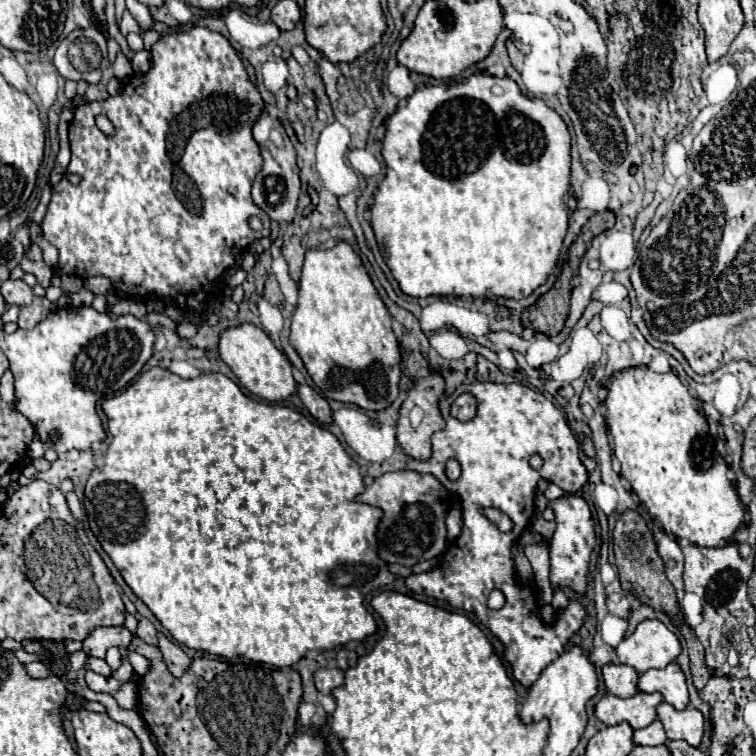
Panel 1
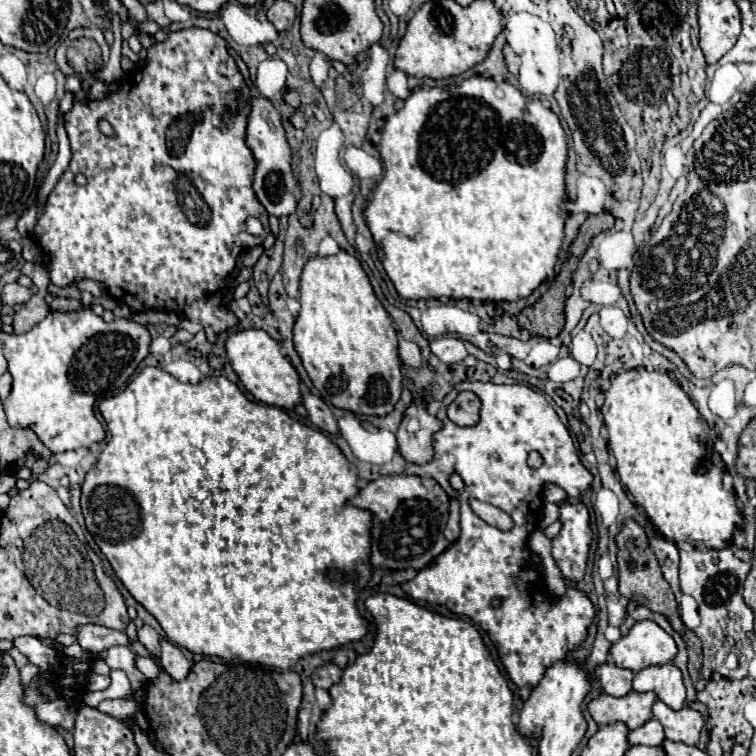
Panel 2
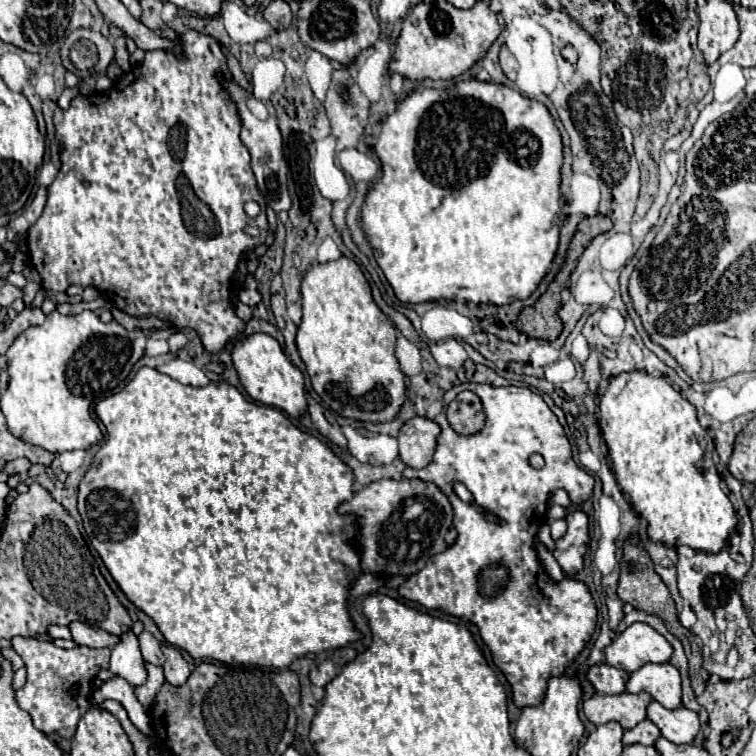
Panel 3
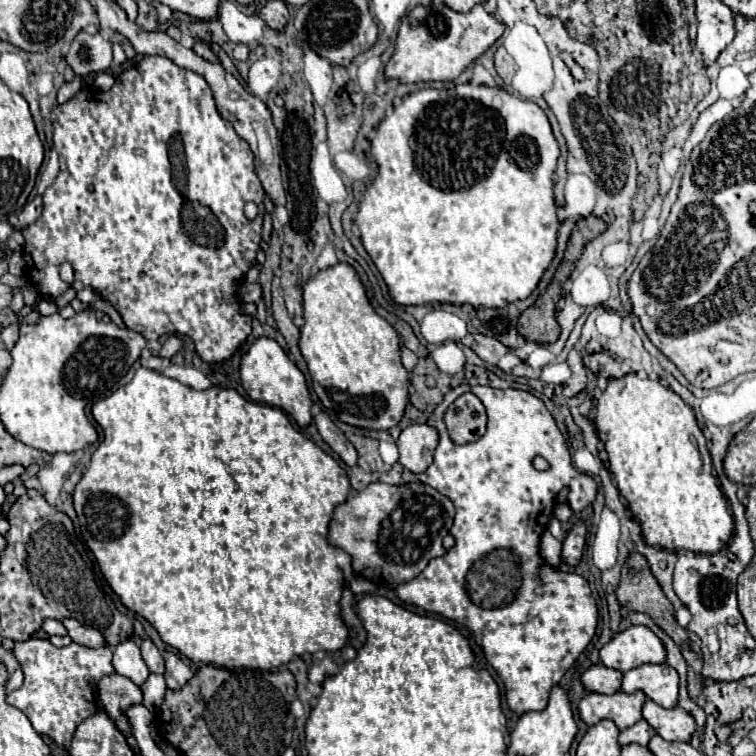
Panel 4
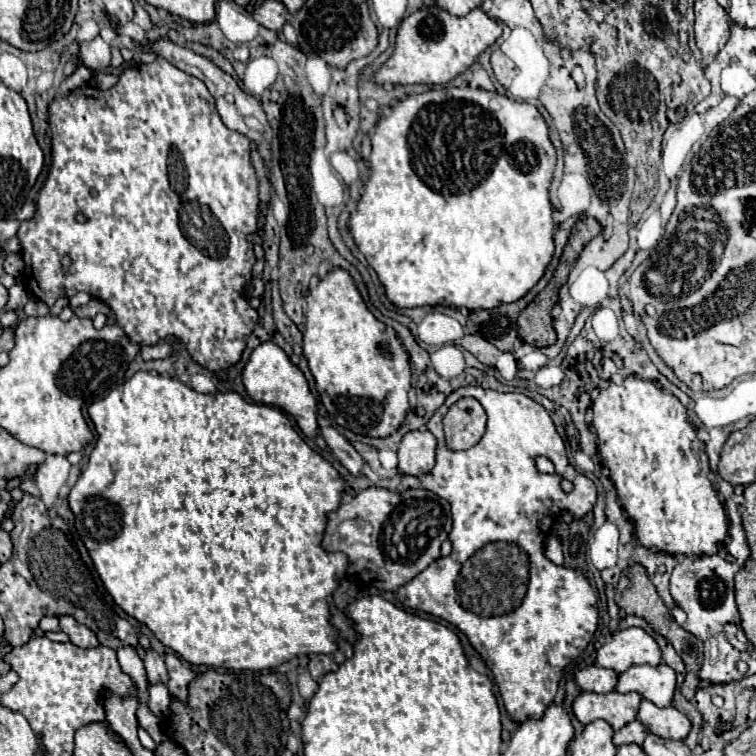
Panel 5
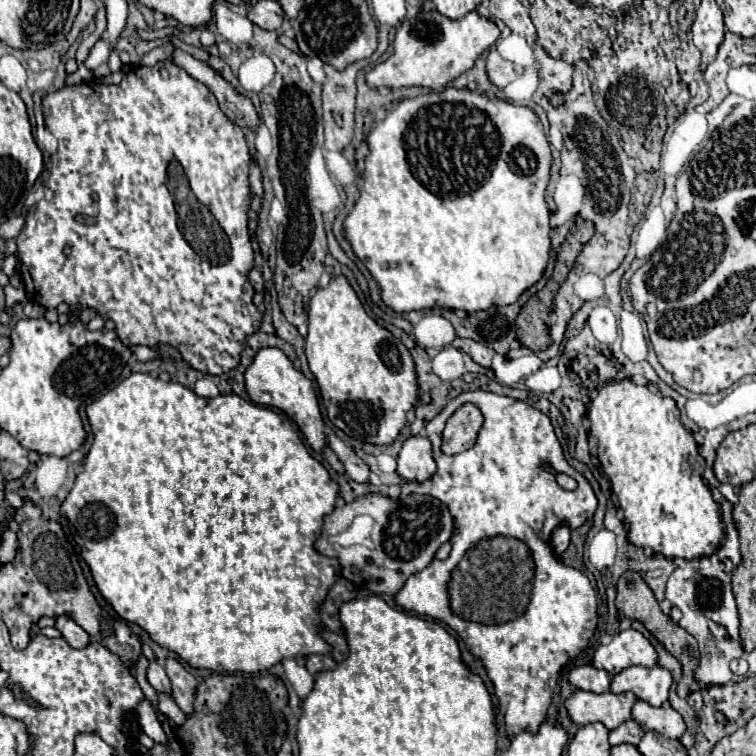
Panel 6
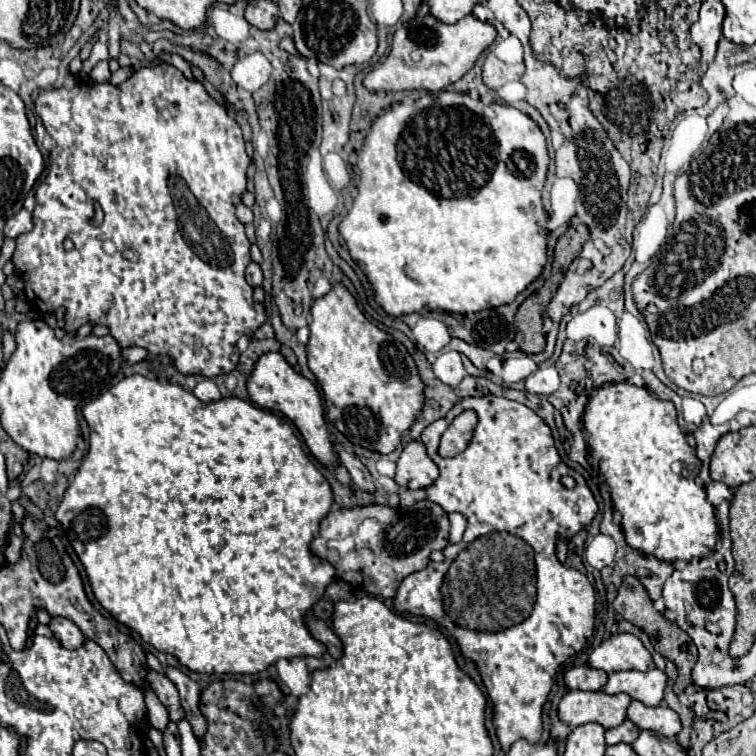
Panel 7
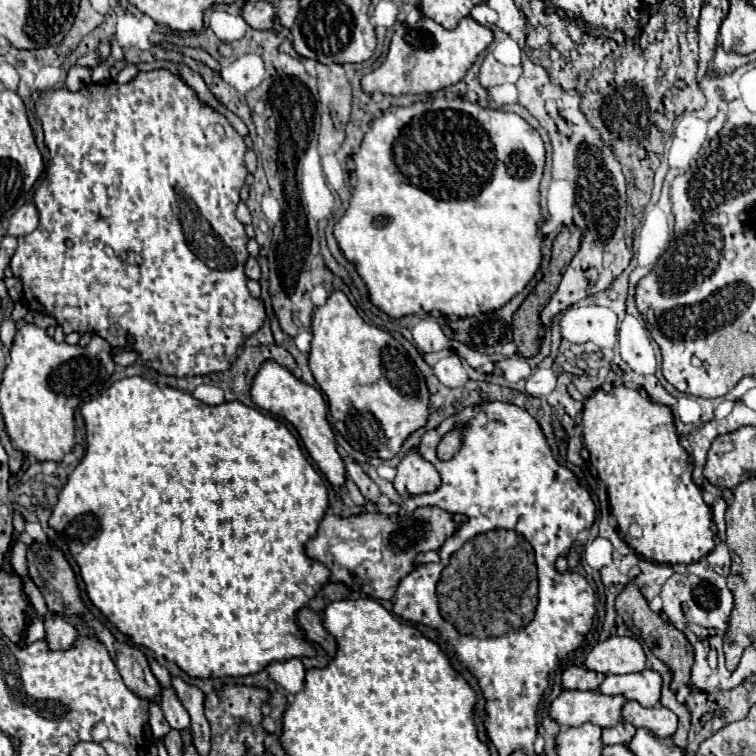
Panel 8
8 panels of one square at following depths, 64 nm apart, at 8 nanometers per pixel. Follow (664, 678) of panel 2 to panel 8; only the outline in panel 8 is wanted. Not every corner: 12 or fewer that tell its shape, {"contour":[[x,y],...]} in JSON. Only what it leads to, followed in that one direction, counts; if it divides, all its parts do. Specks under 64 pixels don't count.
{"contour":[[646,668],[606,676],[598,692],[624,696],[650,708],[660,700],[662,678]]}

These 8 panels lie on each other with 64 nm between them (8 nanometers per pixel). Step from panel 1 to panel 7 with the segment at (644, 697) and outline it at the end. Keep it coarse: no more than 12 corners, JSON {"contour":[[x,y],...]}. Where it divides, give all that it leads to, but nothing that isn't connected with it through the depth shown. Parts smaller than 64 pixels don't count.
{"contour":[[568,690],[558,716],[568,726],[626,720],[628,694]]}

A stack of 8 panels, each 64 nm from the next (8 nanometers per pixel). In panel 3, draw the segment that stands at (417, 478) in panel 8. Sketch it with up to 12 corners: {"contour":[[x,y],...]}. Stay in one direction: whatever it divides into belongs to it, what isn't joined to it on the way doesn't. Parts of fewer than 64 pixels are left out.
{"contour":[[414,416],[398,434],[400,460],[414,470],[434,456],[438,424]]}

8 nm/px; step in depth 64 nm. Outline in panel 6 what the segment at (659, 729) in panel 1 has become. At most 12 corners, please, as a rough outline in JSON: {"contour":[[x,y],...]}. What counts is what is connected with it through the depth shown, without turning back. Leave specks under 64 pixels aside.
{"contour":[[626,720],[610,730],[610,744],[638,744],[644,730],[638,722]]}

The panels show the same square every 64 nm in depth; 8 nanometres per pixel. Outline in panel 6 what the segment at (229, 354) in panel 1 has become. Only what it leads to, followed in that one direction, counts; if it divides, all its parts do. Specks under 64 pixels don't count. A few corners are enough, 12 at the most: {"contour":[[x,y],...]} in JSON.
{"contour":[[280,348],[248,366],[248,396],[298,424],[312,450],[328,440],[314,386]]}

